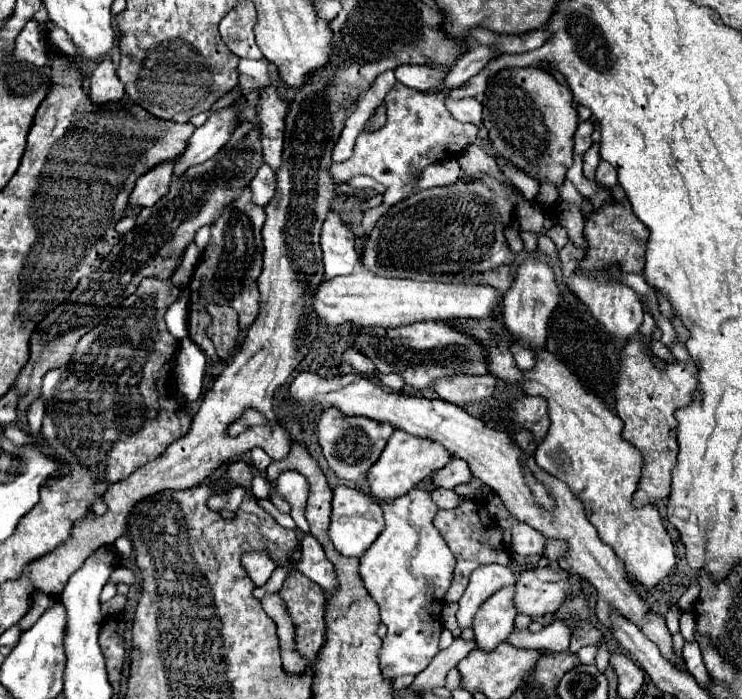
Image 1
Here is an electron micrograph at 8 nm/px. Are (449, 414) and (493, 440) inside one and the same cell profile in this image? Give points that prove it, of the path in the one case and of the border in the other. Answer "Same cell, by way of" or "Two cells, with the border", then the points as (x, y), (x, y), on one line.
Same cell, by way of (473, 425)

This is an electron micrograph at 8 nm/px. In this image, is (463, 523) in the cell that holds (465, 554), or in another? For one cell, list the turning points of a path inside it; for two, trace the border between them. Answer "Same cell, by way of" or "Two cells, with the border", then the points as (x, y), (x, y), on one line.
Same cell, by way of (456, 530)

